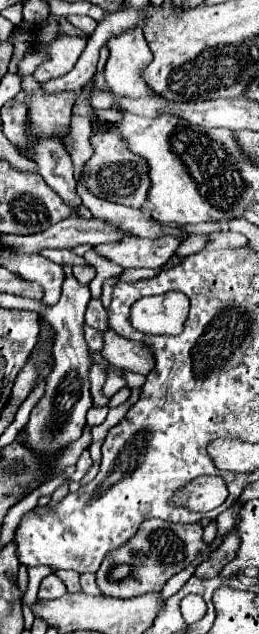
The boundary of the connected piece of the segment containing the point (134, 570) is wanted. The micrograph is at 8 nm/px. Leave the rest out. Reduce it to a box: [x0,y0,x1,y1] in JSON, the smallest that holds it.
[96,519,210,597]

